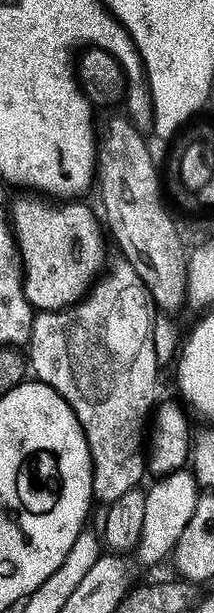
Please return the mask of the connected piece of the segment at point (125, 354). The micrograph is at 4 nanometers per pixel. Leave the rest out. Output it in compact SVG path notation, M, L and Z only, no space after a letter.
M116 257L116 260L107 264L106 270L93 282L88 288L88 294L80 300L79 303L71 304L63 307L61 311L55 313L36 313L32 317L32 331L29 333L26 342L26 359L30 364L32 371L39 382L44 383L50 389L54 389L65 399L70 405L70 409L78 417L78 421L82 425L82 433L88 442L90 449L90 457L92 458L92 494L97 500L100 499L104 505L117 501L124 493L139 488L141 486L140 478L146 475L146 424L149 422L150 416L154 411L156 399L156 366L158 360L156 350L154 349L154 329L156 328L156 320L158 318L158 308L152 295L146 289L146 285L142 281L142 277L138 277L138 273L134 269L134 265L130 265L128 260L123 257Z

